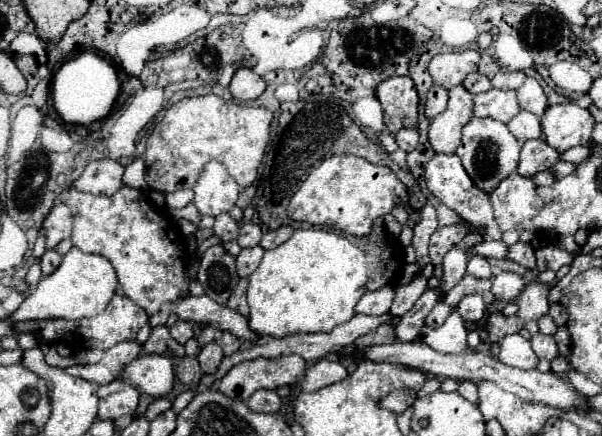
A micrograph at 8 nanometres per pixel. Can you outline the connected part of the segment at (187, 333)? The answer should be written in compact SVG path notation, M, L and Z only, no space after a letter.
M177 320L177 322L171 326L171 336L173 336L177 342L185 344L185 342L193 336L193 326L191 326L189 322L185 322L185 320Z

